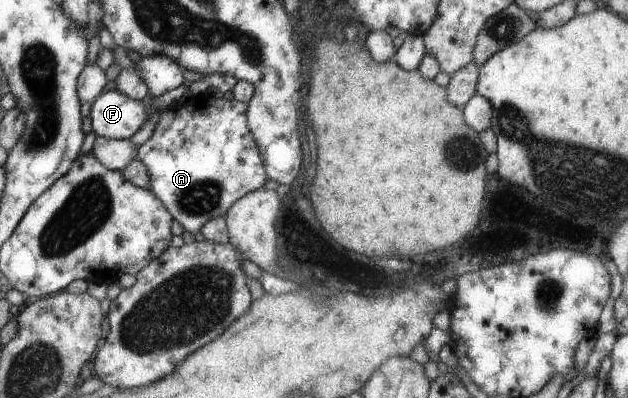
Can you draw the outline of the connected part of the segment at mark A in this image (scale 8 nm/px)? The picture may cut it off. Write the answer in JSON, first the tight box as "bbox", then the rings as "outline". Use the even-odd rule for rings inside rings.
{"bbox":[136,93,268,234],"outline":[[[204,93],[188,98],[180,105],[172,103],[159,115],[151,137],[136,149],[136,158],[145,165],[149,177],[148,189],[189,233],[195,234],[209,219],[223,216],[240,197],[259,189],[268,181],[268,175],[263,171],[265,165],[261,151],[249,131],[247,109],[246,103],[228,96],[213,105],[211,96]]]}

